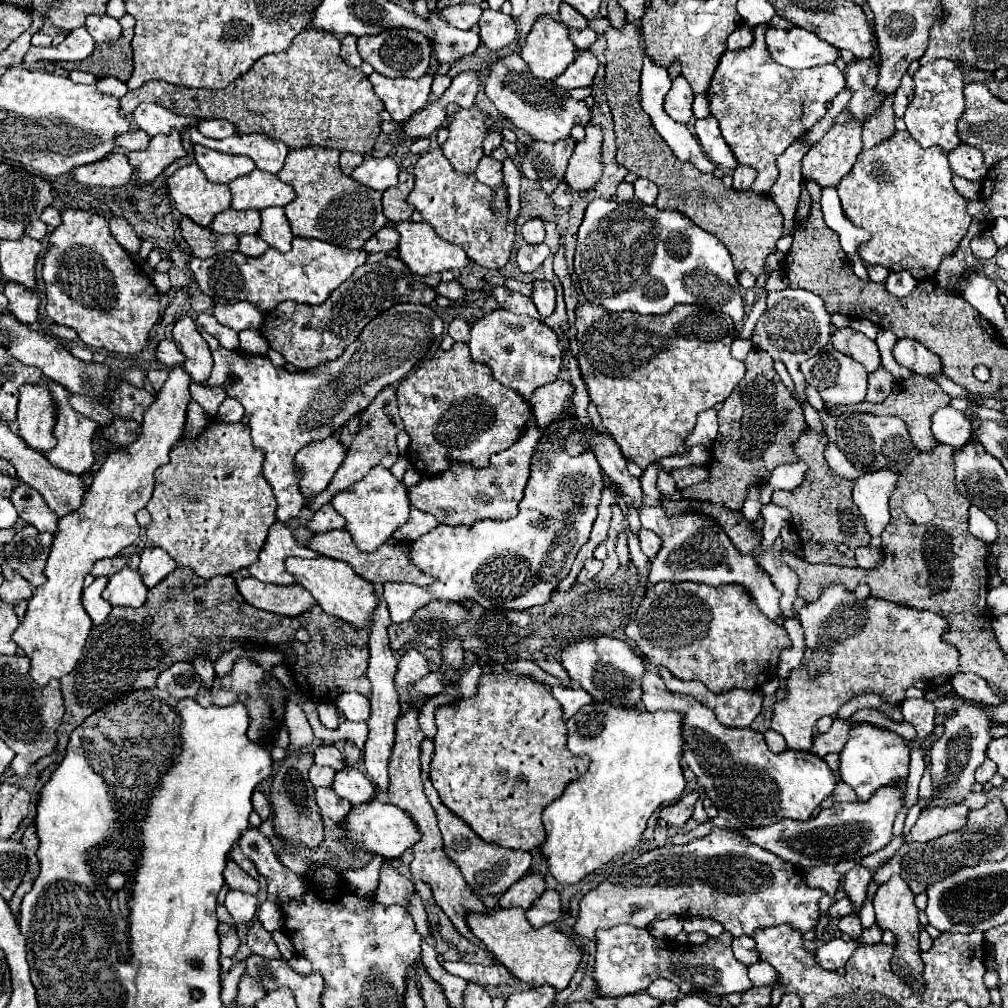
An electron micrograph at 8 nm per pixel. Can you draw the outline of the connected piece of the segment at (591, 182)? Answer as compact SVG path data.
M588 123L584 131L586 137L576 143L564 177L568 187L574 191L592 189L602 177L602 129Z

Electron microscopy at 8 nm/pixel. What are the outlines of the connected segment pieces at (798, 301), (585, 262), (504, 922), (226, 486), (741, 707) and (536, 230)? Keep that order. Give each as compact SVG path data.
M786 289L768 293L768 305L756 323L752 343L758 349L770 353L772 359L782 361L792 375L802 373L800 363L818 353L830 341L830 335L830 313L824 309L824 301L804 289Z
M594 199L590 203L590 207L586 209L584 221L578 229L578 241L576 241L576 255L574 255L574 273L578 275L578 283L584 289L584 297L586 301L594 303L594 305L602 305L606 311L634 311L640 315L664 315L668 313L674 305L678 303L694 303L694 305L702 305L702 307L716 307L722 309L724 313L728 313L734 323L740 323L744 319L744 303L740 297L740 285L732 267L732 259L728 249L722 245L722 241L714 235L710 235L708 231L700 229L698 225L694 225L686 215L682 215L680 211L672 211L672 209L664 209L660 211L654 205L644 205L642 201L634 199L630 203L618 203L618 201L606 201L606 199Z
M496 907L486 913L468 913L466 919L470 931L486 945L486 949L496 957L496 961L502 963L516 979L528 983L530 987L546 983L558 991L570 985L570 979L578 969L582 953L564 933L556 929L554 923L536 929L528 923L524 909L520 907L510 909Z
M210 417L208 427L196 439L178 439L170 451L170 463L156 469L154 495L146 505L152 515L146 527L148 541L164 549L178 567L190 567L202 579L232 575L256 563L268 529L276 523L276 499L270 483L262 477L262 461L264 453L252 445L250 427L242 421L226 423Z
M660 667L660 677L664 679L670 691L688 693L706 707L710 707L722 725L748 727L762 711L762 691L730 689L722 693L712 693L704 683L676 679L666 667Z
M528 219L524 225L522 225L522 229L520 229L520 233L522 233L522 239L526 241L526 243L542 243L544 241L544 225L542 225L542 221L540 219Z

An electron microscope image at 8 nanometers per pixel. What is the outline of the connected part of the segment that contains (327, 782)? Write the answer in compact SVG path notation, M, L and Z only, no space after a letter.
M312 765L312 767L310 767L310 781L312 781L314 787L330 787L334 773L336 773L336 771L330 769L330 767Z

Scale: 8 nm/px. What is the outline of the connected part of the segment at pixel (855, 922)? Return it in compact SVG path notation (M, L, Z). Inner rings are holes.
M846 915L842 919L838 919L838 929L846 935L850 935L852 939L860 939L862 935L862 925L860 925L860 919L856 915Z

